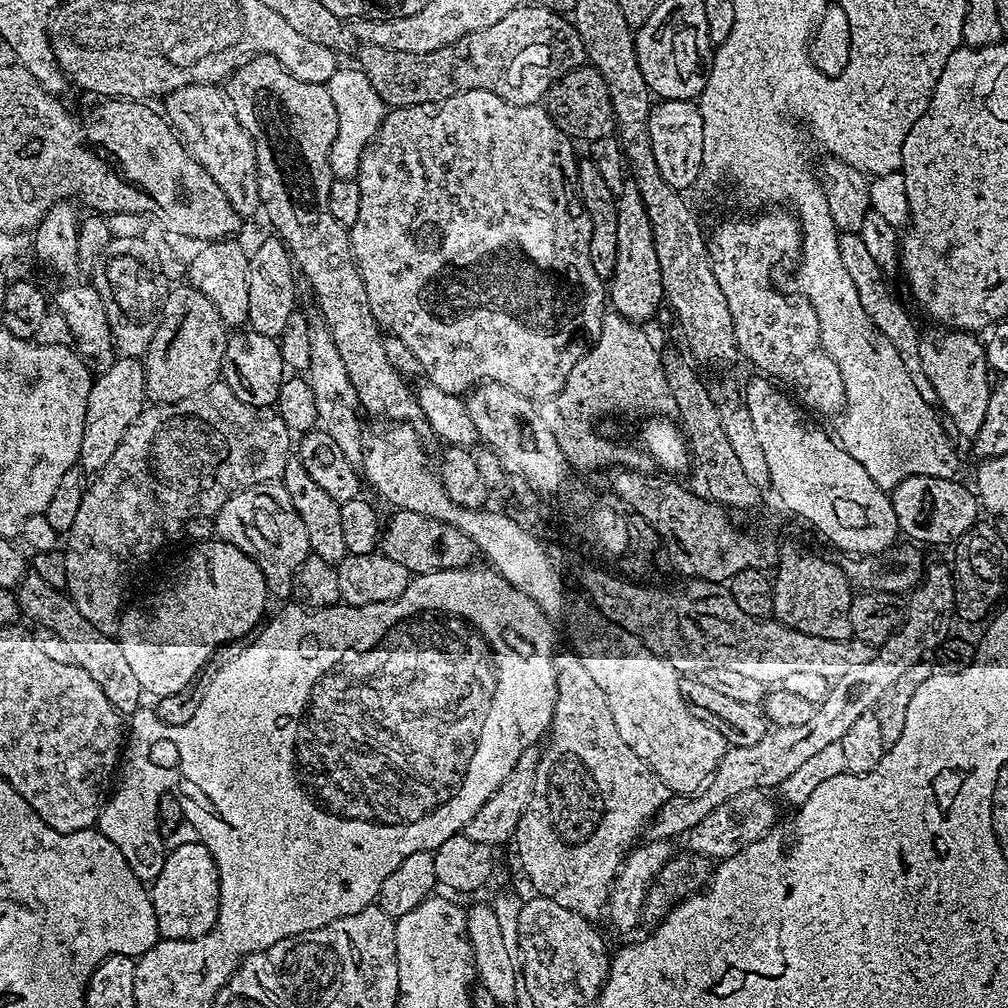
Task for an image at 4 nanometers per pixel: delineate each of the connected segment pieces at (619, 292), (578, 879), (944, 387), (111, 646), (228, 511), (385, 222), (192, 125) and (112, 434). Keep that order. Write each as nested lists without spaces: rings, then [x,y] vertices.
[[[630,182],[621,185],[616,198],[618,210],[618,262],[610,277],[610,308],[622,318],[640,326],[643,320],[662,306],[664,287],[662,270],[658,270],[658,250],[654,234],[650,230],[650,218],[646,218],[646,206],[642,206],[642,194]]]
[[[583,670],[575,671],[561,671],[559,673],[556,682],[556,705],[552,715],[552,724],[548,727],[546,743],[540,753],[540,761],[534,778],[534,790],[530,794],[530,802],[526,802],[526,810],[516,827],[514,845],[516,844],[516,856],[520,859],[520,868],[528,875],[528,880],[532,883],[533,888],[531,891],[535,895],[545,896],[553,902],[558,902],[559,905],[568,910],[572,910],[574,914],[582,915],[585,919],[596,922],[599,916],[601,919],[602,913],[607,909],[608,891],[612,888],[612,881],[616,879],[616,871],[623,864],[624,857],[637,843],[636,835],[643,828],[645,831],[646,825],[655,817],[656,811],[662,807],[670,793],[665,784],[652,773],[652,767],[642,758],[638,758],[638,754],[634,754],[634,750],[630,750],[630,746],[626,746],[626,742],[622,742],[622,734],[618,734],[618,730],[614,726],[614,714],[610,714],[610,706],[606,706],[606,694],[602,694],[602,690],[598,690],[594,678],[590,678],[590,674],[586,674]]]
[[[948,330],[937,344],[923,349],[922,372],[928,375],[940,404],[952,424],[967,438],[975,437],[984,421],[984,404],[990,391],[990,369],[984,356],[984,347],[975,335],[964,330]]]
[[[34,574],[25,575],[15,593],[21,613],[25,617],[29,616],[36,623],[34,625],[48,628],[54,634],[58,634],[70,646],[74,663],[98,682],[117,711],[121,714],[131,714],[141,707],[142,689],[138,678],[134,678],[134,670],[130,670],[130,665],[126,662],[126,654],[122,654],[119,639],[100,632],[93,624],[86,622],[78,606],[74,606],[71,596],[54,586],[46,586],[46,582],[42,582],[42,578]]]
[[[283,483],[255,484],[232,493],[230,499],[216,512],[214,523],[216,536],[219,539],[242,550],[242,554],[249,556],[260,567],[268,591],[273,597],[291,597],[294,574],[306,562],[312,547],[310,546],[310,534],[306,534],[306,522],[298,518],[298,510],[294,510],[294,502],[290,502],[290,494],[286,494]]]
[[[466,90],[462,94],[454,94],[446,98],[442,103],[435,106],[417,106],[414,108],[394,108],[385,115],[384,121],[380,123],[380,128],[376,132],[376,137],[368,145],[367,150],[362,154],[360,159],[360,169],[355,174],[356,185],[362,194],[362,202],[358,209],[358,222],[350,230],[352,238],[352,256],[356,259],[356,265],[360,271],[362,282],[366,286],[366,298],[370,302],[370,310],[374,318],[380,324],[385,333],[397,336],[414,354],[418,357],[418,362],[422,362],[422,370],[426,377],[427,383],[438,386],[438,390],[446,390],[450,394],[460,396],[472,391],[473,388],[491,381],[493,384],[501,384],[515,392],[521,392],[524,396],[535,398],[543,402],[549,396],[557,396],[566,386],[566,378],[570,376],[570,370],[576,365],[576,361],[592,347],[597,336],[600,335],[600,326],[602,318],[606,311],[606,288],[602,285],[602,278],[594,274],[594,266],[590,266],[590,218],[584,215],[584,206],[578,195],[576,186],[576,166],[578,155],[574,149],[573,141],[562,130],[558,130],[556,123],[552,121],[552,115],[548,112],[547,107],[540,104],[511,104],[498,94],[490,94],[490,90]]]
[[[191,84],[180,87],[165,97],[165,119],[172,126],[172,131],[184,141],[185,148],[218,182],[222,194],[234,206],[241,218],[248,218],[261,211],[260,203],[260,171],[256,165],[254,142],[246,130],[242,130],[242,122],[228,103],[225,93],[213,84]]]
[[[119,357],[110,370],[101,373],[93,381],[87,398],[78,458],[78,466],[85,475],[95,476],[110,462],[126,430],[144,411],[147,400],[144,366],[137,357]]]

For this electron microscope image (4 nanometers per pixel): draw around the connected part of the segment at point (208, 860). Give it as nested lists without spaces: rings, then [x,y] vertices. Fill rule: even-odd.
[[[180,844],[176,849],[169,851],[164,858],[164,865],[160,872],[151,881],[150,895],[154,914],[158,918],[158,930],[166,940],[197,940],[208,933],[216,925],[218,910],[220,909],[220,875],[218,866],[205,844]]]

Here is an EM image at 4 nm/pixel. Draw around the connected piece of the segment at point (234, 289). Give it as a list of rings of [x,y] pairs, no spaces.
[[[239,239],[214,240],[204,242],[193,254],[192,260],[186,264],[186,280],[193,288],[197,288],[210,302],[214,302],[214,310],[222,318],[229,329],[236,330],[247,325],[250,310],[250,278],[248,277],[249,253],[239,244]]]

